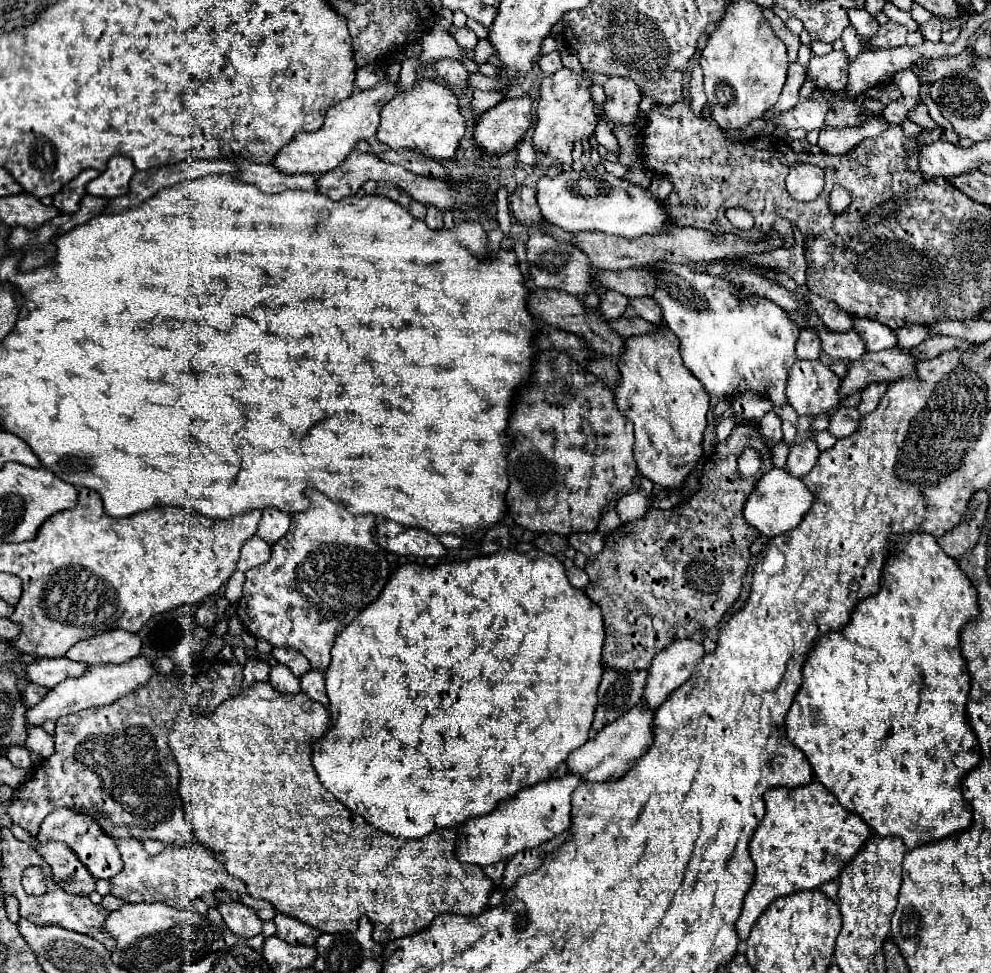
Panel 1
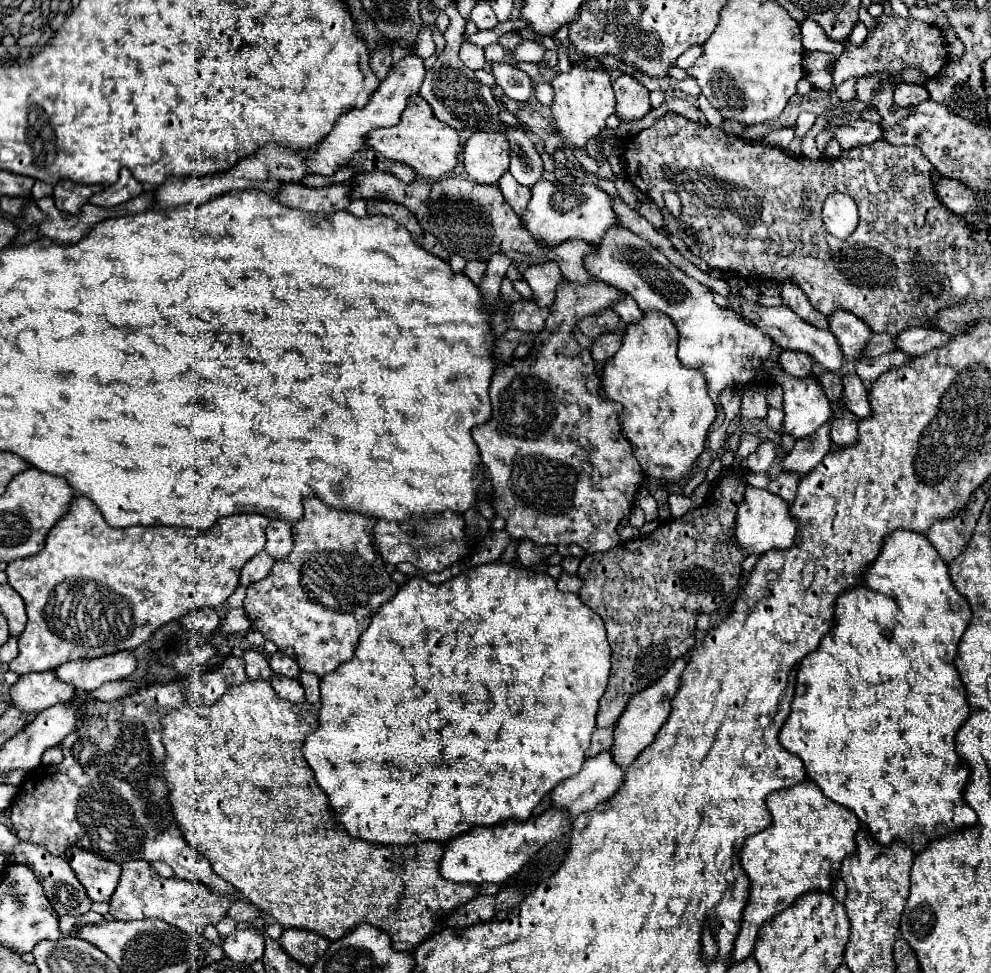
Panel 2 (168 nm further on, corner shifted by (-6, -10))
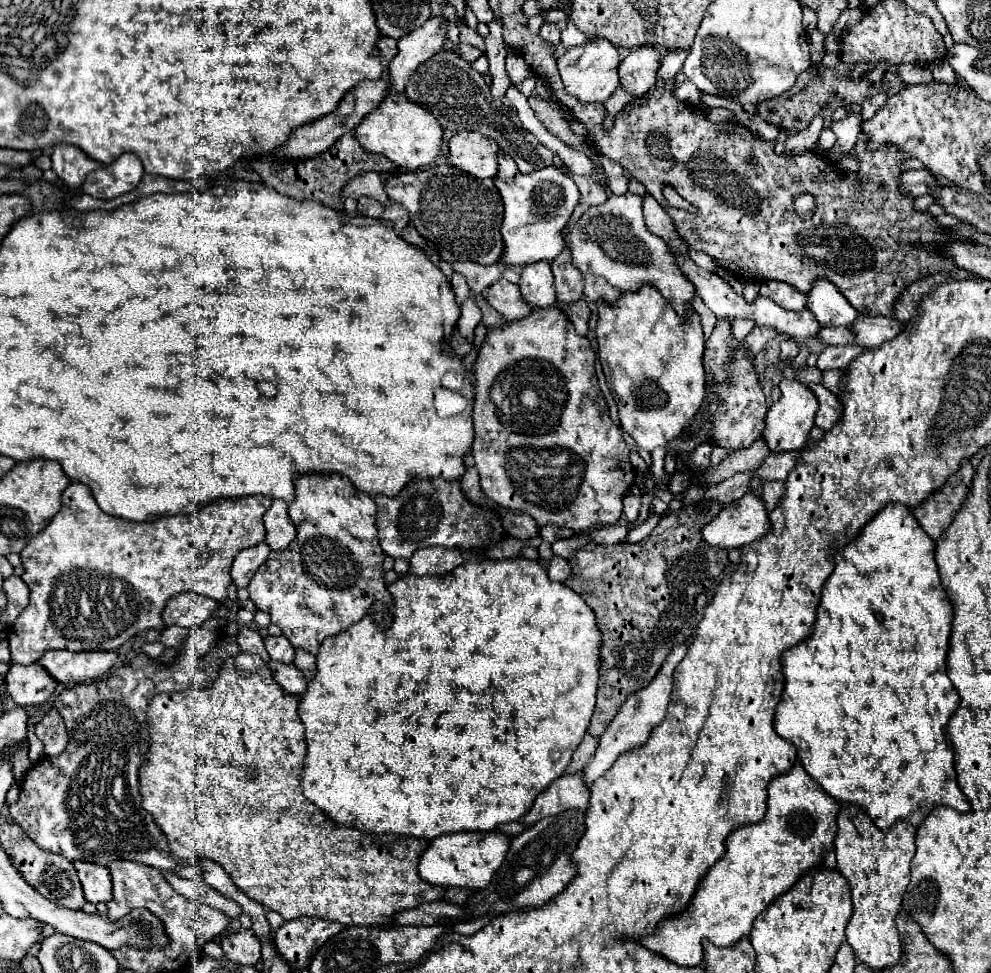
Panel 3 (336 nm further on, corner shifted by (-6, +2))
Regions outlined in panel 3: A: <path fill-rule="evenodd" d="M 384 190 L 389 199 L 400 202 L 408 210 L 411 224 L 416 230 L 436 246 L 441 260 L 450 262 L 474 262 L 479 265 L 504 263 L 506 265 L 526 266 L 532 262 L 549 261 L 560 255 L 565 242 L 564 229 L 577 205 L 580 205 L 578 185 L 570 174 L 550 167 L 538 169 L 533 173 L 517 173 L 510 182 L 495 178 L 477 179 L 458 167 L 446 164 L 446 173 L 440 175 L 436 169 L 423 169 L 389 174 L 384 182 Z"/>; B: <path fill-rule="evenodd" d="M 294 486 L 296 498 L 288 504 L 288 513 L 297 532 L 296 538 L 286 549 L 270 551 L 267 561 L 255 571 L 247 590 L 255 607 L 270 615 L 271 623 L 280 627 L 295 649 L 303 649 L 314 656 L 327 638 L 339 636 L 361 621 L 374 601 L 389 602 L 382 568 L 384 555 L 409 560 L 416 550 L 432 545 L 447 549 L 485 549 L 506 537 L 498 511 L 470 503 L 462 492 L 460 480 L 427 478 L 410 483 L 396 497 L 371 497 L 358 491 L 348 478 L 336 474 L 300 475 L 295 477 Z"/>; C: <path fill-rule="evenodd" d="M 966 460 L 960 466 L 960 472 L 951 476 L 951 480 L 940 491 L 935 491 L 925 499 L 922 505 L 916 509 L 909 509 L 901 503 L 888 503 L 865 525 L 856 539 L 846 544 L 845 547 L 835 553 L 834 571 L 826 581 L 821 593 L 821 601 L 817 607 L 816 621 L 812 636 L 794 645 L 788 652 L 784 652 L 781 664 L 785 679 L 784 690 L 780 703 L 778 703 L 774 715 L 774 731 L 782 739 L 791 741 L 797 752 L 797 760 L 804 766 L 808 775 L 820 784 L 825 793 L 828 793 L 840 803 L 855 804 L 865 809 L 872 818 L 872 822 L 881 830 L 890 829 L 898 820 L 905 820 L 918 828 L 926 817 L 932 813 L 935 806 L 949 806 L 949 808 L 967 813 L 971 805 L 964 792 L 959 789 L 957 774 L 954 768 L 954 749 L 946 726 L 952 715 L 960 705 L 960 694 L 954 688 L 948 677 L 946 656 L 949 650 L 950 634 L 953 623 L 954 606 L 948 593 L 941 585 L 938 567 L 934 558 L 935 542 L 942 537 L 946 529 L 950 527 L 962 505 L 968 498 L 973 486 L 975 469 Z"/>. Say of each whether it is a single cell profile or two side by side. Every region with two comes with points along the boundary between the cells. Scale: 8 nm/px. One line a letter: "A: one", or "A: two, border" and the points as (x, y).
A: two, border (495, 179), (494, 183), (503, 205), (500, 232), (504, 250), (500, 257), (501, 261)
B: two, border (373, 497), (376, 506), (375, 529), (379, 546), (385, 554)
C: two, border (913, 510), (913, 516), (920, 527), (935, 541)

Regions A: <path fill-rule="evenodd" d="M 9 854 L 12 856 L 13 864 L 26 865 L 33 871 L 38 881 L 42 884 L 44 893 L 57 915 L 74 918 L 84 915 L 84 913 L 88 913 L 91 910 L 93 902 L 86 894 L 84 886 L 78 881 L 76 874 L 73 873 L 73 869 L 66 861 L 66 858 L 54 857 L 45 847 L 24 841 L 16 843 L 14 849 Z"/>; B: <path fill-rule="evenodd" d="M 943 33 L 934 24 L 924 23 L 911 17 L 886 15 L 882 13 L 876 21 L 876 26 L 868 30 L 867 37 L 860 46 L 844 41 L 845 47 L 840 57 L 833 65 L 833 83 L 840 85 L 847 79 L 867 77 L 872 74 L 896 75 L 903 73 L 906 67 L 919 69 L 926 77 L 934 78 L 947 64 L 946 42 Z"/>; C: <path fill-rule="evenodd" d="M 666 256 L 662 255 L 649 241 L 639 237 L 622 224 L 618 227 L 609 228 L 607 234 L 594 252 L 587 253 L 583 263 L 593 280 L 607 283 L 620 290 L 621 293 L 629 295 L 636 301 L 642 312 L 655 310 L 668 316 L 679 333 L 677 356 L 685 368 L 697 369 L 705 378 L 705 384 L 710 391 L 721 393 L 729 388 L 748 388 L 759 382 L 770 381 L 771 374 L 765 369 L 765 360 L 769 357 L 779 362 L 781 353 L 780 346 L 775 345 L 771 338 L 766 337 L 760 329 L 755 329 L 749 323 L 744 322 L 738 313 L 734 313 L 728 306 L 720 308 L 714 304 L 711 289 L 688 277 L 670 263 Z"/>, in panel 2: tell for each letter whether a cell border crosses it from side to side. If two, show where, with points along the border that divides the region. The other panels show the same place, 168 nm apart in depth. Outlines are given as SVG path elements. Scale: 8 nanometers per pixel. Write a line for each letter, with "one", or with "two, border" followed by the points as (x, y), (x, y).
A: one
B: one
C: one

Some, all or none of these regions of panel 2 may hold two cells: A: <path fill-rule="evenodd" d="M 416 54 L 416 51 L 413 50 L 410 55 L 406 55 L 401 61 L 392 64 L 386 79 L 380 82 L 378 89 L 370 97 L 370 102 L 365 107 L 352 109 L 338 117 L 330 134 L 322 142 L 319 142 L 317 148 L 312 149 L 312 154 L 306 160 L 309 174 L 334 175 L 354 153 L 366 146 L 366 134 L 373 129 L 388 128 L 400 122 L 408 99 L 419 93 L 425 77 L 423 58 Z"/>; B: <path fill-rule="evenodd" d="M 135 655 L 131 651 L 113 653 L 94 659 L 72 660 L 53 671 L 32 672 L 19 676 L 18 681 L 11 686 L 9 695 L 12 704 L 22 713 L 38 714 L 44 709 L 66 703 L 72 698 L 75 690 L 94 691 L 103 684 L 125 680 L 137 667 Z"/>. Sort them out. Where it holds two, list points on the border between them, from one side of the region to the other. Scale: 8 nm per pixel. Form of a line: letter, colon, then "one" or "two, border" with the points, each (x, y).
A: one
B: two, border (54, 670), (53, 673), (60, 680), (67, 682), (75, 689)

